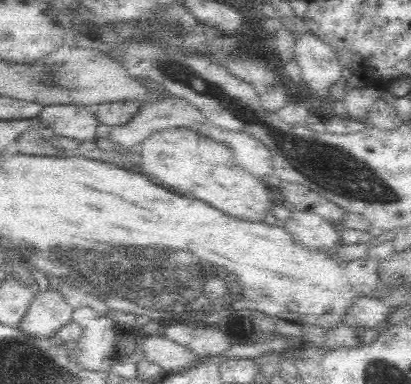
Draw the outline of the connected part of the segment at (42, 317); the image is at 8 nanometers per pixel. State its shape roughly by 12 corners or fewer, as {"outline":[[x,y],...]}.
{"outline":[[37,290],[18,330],[49,340],[73,320],[60,292]]}

